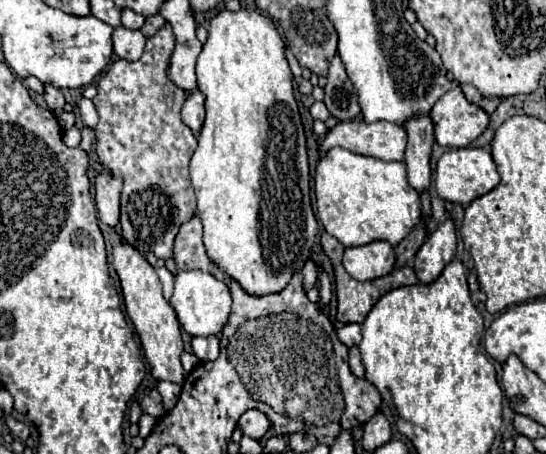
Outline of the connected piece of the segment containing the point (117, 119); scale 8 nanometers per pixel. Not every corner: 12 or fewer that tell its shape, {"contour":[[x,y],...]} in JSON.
{"contour":[[164,23],[92,99],[122,241],[172,257],[196,213]]}

